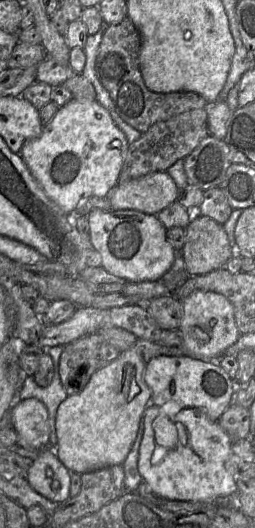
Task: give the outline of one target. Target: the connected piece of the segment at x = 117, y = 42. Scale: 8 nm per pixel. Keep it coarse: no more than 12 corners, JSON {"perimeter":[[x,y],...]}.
{"perimeter":[[127,16],[106,29],[95,62],[118,115],[142,134],[205,108],[196,92],[157,93]]}

